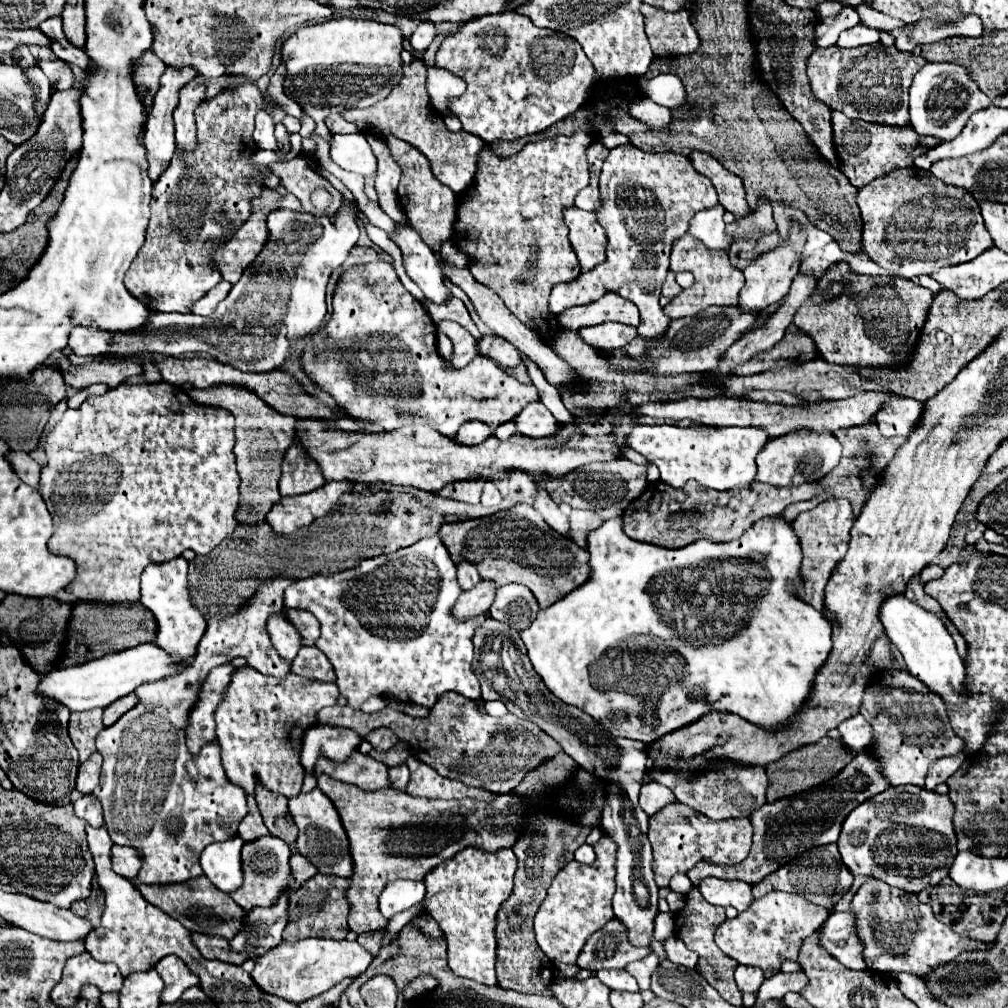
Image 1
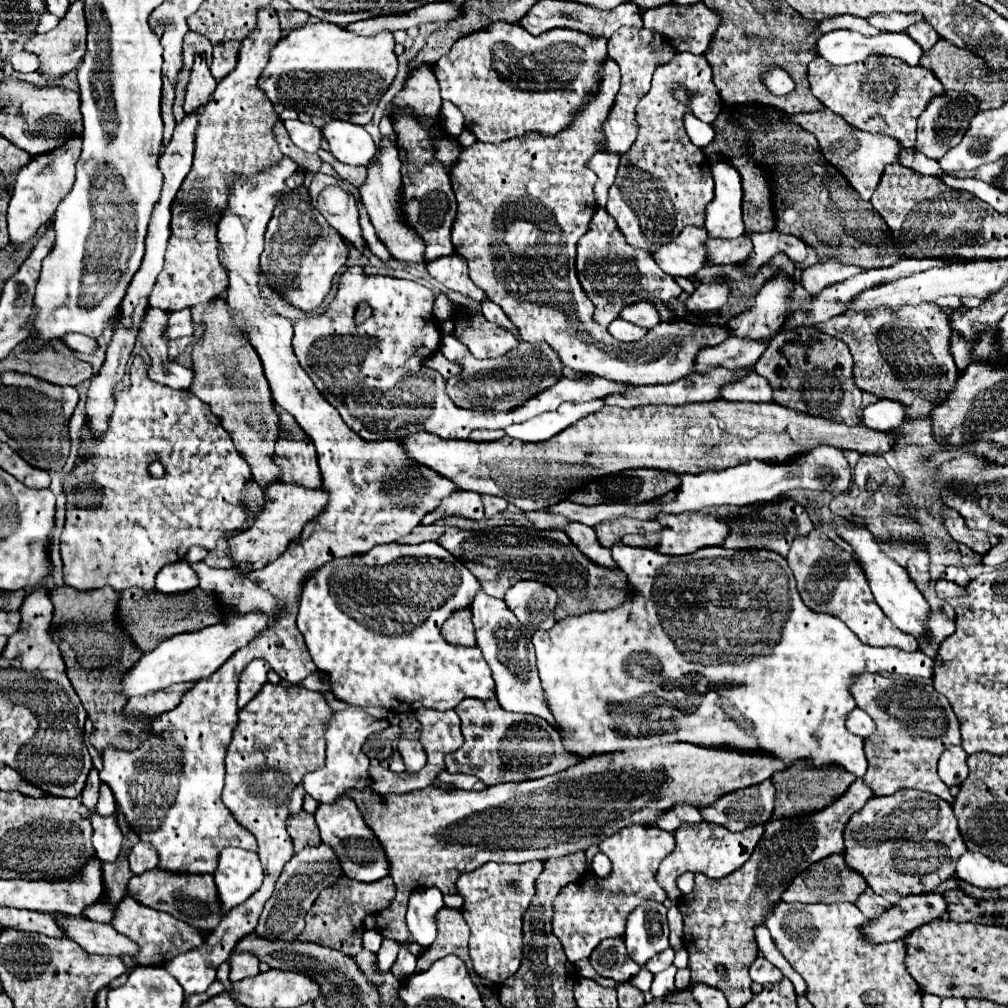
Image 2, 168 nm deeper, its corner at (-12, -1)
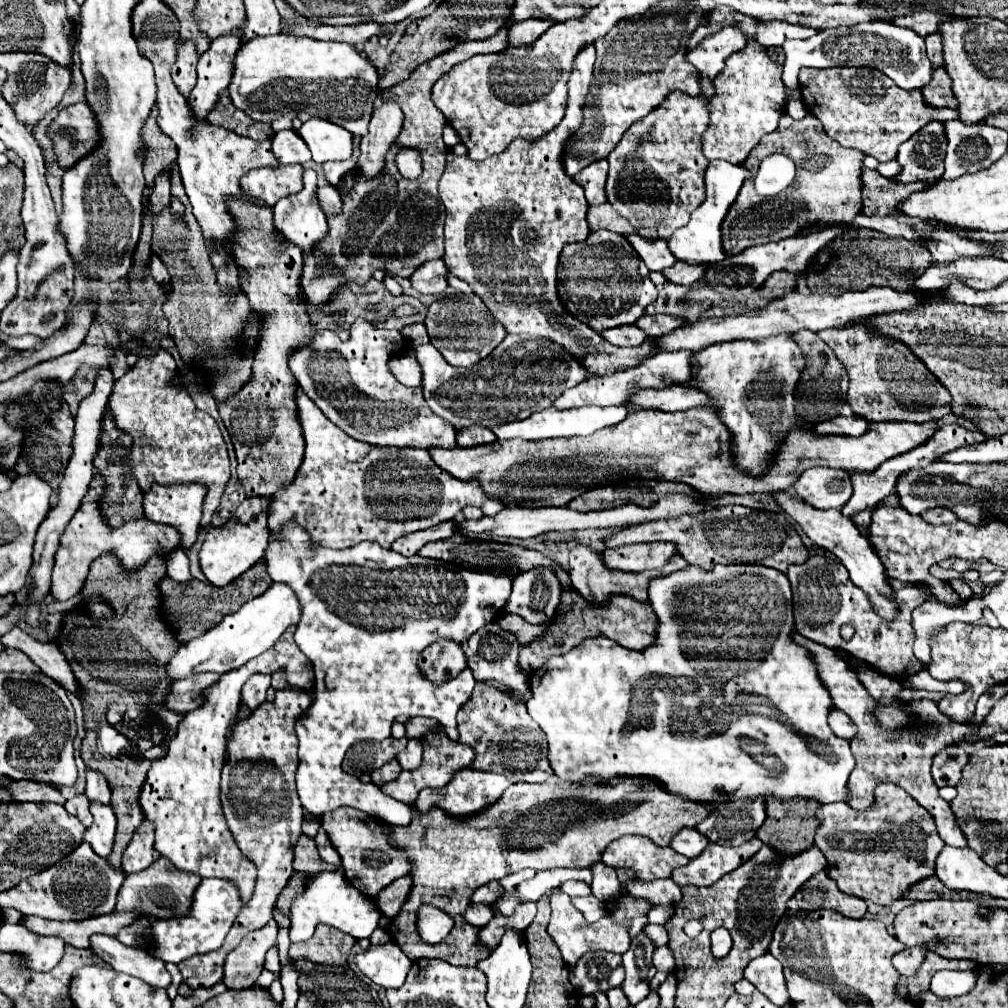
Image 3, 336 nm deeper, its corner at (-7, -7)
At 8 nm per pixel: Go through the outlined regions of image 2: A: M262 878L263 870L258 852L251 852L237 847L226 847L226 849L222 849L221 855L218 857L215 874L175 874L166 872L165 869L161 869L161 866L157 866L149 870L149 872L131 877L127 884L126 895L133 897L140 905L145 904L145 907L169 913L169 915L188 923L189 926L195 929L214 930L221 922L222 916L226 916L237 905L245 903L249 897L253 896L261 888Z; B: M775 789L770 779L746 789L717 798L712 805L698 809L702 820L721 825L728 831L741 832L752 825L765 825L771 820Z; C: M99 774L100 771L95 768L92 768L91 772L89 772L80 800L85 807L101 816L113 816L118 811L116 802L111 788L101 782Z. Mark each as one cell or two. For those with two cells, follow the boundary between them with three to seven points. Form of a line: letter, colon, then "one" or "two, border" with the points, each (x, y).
A: two, border (214, 874), (213, 880), (222, 915)
B: one
C: two, border (102, 782), (98, 786), (97, 801), (93, 810)

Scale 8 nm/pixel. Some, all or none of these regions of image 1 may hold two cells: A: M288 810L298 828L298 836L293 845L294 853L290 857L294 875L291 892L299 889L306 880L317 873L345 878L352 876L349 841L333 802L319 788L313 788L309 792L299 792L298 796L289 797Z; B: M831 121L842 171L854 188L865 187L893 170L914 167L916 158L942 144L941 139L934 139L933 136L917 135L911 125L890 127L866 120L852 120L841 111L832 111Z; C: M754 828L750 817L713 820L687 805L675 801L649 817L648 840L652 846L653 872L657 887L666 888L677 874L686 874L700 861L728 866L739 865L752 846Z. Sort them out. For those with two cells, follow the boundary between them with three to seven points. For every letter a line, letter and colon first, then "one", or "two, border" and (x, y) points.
A: two, border (294, 851), (296, 850), (300, 853), (318, 872)
B: one
C: one

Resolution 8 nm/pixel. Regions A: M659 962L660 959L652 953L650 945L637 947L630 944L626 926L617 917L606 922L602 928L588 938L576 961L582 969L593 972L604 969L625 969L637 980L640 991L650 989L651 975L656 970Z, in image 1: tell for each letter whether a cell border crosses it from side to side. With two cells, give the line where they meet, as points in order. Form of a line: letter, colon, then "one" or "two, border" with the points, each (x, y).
A: two, border (652, 953), (628, 963), (623, 968)

